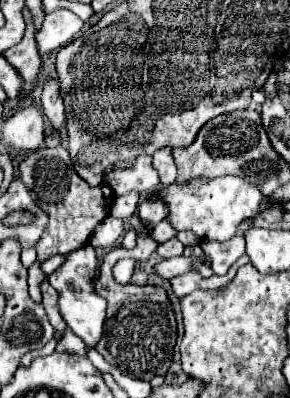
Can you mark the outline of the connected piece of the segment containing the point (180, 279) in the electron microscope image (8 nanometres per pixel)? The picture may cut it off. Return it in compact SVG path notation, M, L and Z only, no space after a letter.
M241 256L233 266L231 266L231 270L225 274L225 276L211 276L211 278L201 278L197 272L185 272L183 276L175 276L175 278L171 278L169 282L171 282L171 288L173 288L173 292L175 292L175 296L187 296L187 294L191 294L193 290L219 290L219 288L223 288L223 286L227 286L233 278L235 278L235 274L237 274L237 270L243 266L243 264L247 264L249 262L249 258L247 256Z

